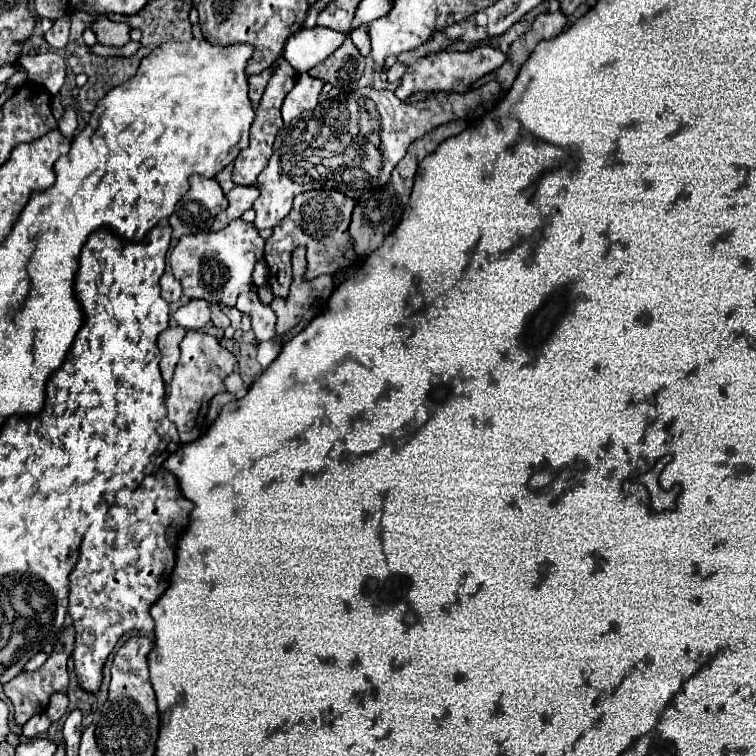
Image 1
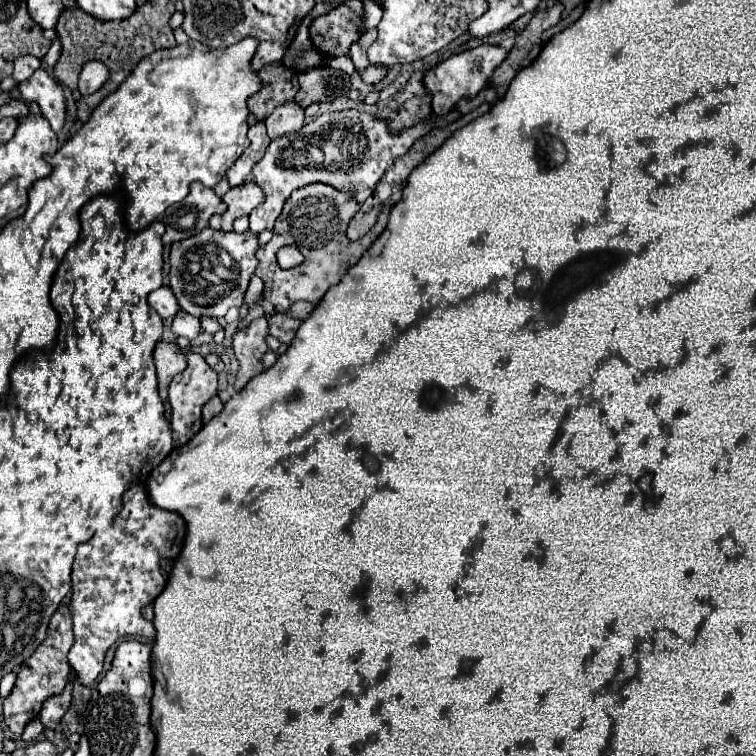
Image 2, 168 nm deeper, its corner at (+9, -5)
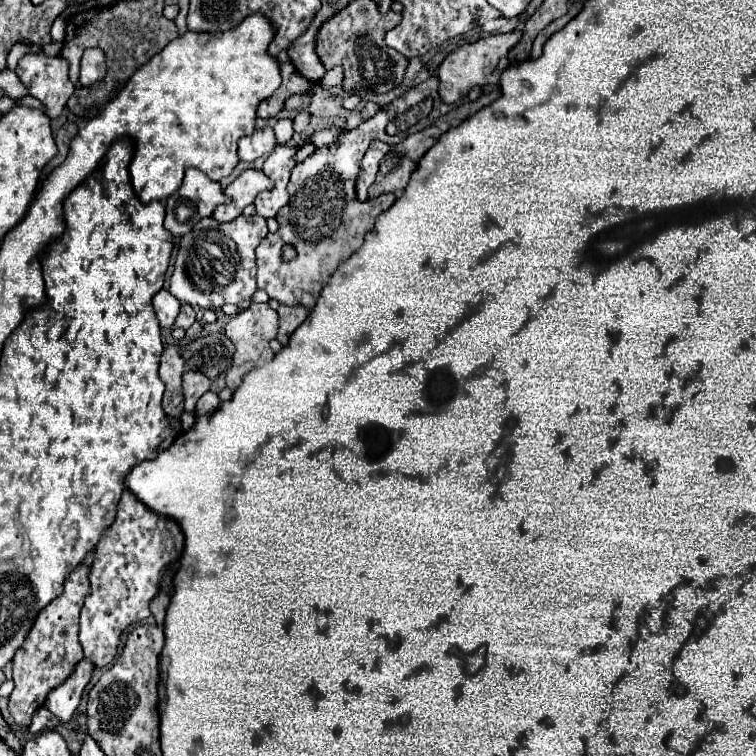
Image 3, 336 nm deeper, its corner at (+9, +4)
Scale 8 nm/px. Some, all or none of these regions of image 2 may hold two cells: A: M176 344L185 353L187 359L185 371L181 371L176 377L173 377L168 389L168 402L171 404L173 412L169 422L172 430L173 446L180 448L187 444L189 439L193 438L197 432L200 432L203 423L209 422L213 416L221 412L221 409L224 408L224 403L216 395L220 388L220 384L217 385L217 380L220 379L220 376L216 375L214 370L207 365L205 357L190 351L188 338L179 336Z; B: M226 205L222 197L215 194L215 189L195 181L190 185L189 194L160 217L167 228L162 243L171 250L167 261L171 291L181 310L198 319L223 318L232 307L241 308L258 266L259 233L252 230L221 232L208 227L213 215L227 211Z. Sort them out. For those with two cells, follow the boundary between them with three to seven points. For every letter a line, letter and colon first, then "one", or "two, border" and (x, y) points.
A: two, border (215, 395), (201, 408), (201, 420), (203, 422)
B: two, border (207, 227), (203, 227), (197, 233), (174, 241), (169, 245)

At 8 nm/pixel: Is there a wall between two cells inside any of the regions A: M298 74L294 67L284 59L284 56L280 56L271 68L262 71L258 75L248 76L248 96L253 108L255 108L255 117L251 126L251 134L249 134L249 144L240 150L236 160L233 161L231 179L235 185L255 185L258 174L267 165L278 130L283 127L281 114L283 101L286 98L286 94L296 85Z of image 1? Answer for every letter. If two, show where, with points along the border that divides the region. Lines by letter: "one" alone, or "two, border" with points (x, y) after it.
A: two, border (272, 67), (271, 75), (265, 84), (256, 108)

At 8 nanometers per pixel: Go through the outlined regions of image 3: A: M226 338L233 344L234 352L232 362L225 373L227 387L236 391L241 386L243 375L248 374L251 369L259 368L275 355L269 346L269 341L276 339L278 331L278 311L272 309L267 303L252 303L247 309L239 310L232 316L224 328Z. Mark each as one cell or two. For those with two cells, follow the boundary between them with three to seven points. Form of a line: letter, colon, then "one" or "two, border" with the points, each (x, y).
A: one

